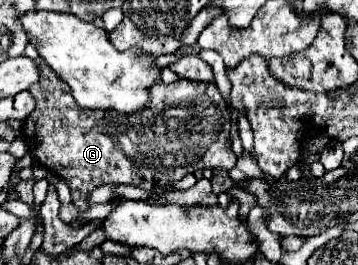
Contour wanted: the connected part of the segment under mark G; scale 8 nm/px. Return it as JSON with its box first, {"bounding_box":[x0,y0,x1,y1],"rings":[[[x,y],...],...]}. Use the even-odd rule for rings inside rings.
{"bounding_box":[24,60,236,210],"rings":[[[36,60],[36,64],[40,68],[42,78],[30,88],[30,92],[34,92],[38,106],[24,122],[24,140],[30,152],[34,154],[34,158],[42,166],[46,166],[48,172],[64,178],[72,192],[80,192],[80,194],[74,194],[76,198],[72,200],[76,208],[86,210],[88,208],[86,194],[92,188],[102,184],[134,184],[150,192],[160,186],[176,184],[186,174],[192,174],[194,170],[204,170],[204,168],[232,170],[234,168],[236,154],[226,146],[230,136],[230,114],[214,82],[194,82],[186,78],[180,78],[174,84],[156,82],[150,88],[150,106],[142,110],[142,114],[130,114],[130,118],[118,118],[118,114],[110,114],[108,118],[108,114],[82,110],[80,106],[76,106],[66,82],[62,82],[54,74],[54,70],[46,66],[46,62]],[[122,142],[138,142],[138,158],[130,158]]]}

